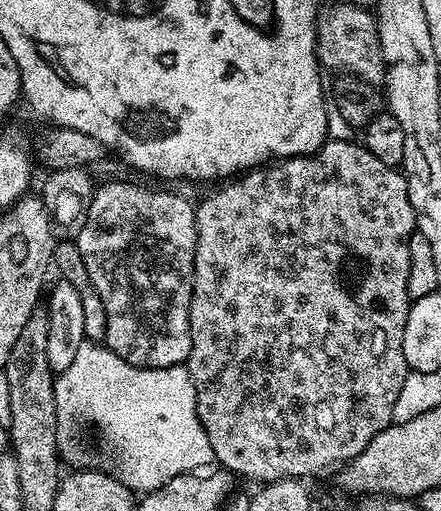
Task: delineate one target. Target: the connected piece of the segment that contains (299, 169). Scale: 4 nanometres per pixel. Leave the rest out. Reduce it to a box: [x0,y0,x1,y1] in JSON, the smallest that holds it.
[186,140,417,484]

